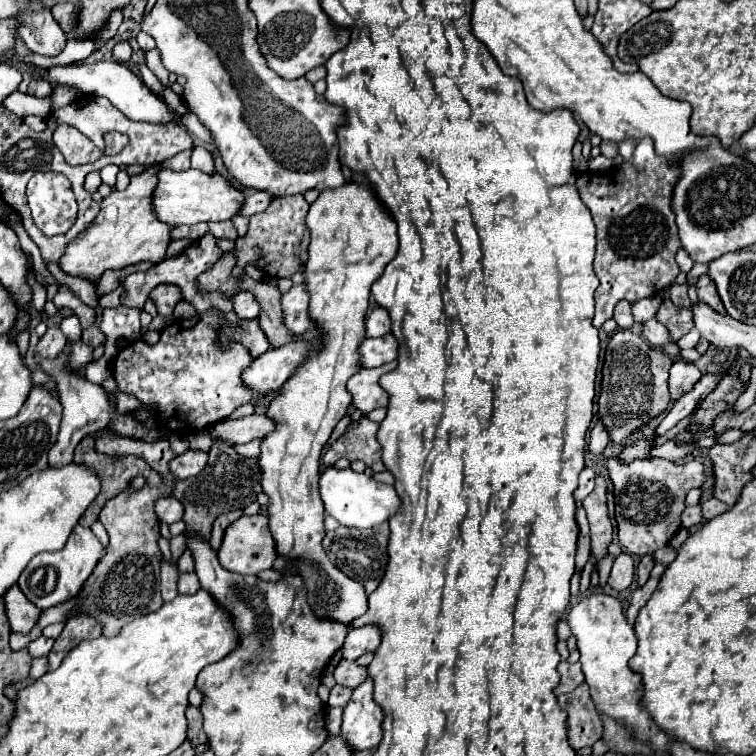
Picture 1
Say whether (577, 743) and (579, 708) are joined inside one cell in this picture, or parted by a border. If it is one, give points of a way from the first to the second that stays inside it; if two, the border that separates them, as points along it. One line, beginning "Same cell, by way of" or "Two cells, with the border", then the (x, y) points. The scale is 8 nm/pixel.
Same cell, by way of (572, 726)

